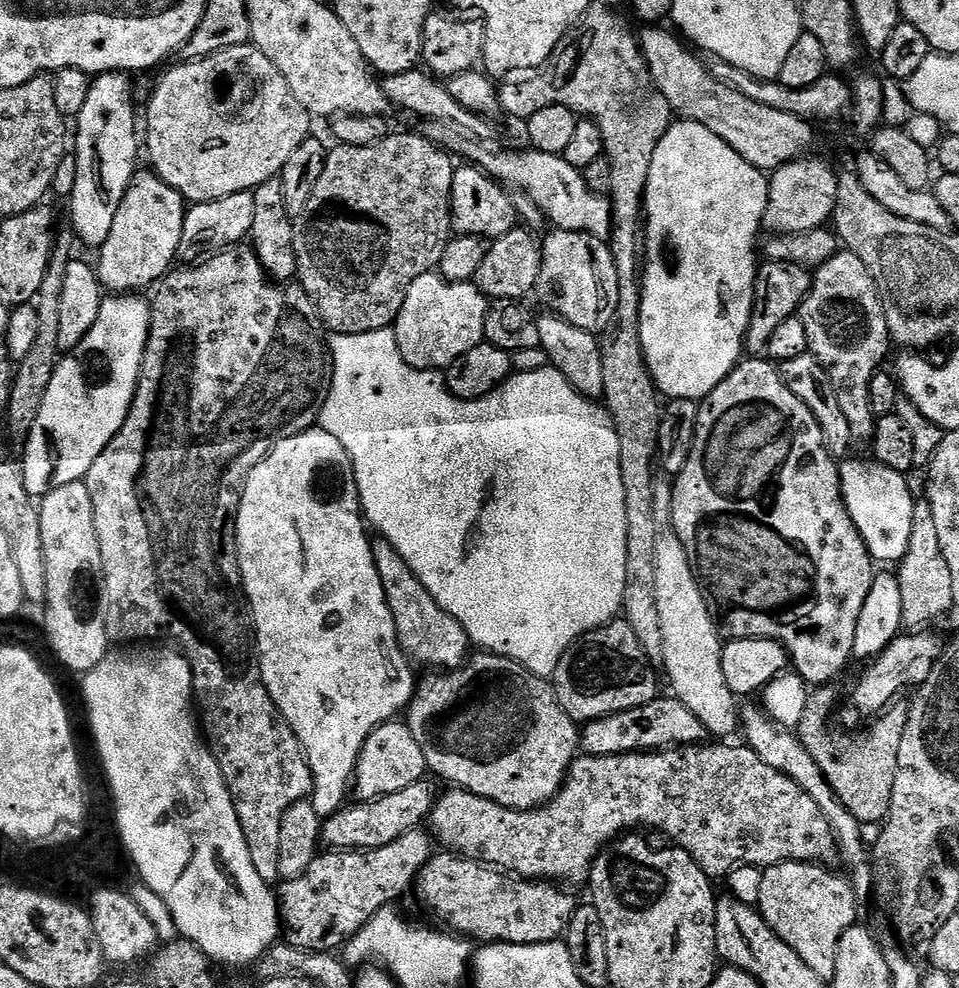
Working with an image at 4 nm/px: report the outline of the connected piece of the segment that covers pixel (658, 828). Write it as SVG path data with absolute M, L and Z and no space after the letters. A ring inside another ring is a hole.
M705 742L702 744L694 744L691 746L673 746L667 750L661 750L658 752L631 752L630 754L622 754L621 756L586 756L581 755L579 758L573 760L572 765L568 767L568 774L564 778L564 785L560 787L560 793L554 797L548 804L544 805L542 808L533 808L531 812L513 812L510 808L503 808L502 806L498 806L494 802L490 802L486 798L482 798L478 794L474 794L473 792L466 792L463 790L448 790L452 792L448 792L439 797L437 799L435 806L432 807L432 815L428 817L426 824L427 827L430 829L431 835L434 837L435 843L439 845L441 849L447 850L457 856L464 857L465 860L478 860L481 861L489 866L495 866L497 869L503 870L505 873L508 874L515 874L517 877L526 879L526 880L534 880L537 882L559 882L561 885L564 886L572 886L568 884L580 884L589 879L592 875L592 864L596 861L596 857L600 855L601 852L605 851L606 846L611 845L613 841L617 839L621 834L628 834L631 828L653 828L656 832L661 832L664 836L669 836L671 843L675 845L675 847L680 848L686 854L690 854L690 858L694 858L694 862L698 862L698 866L704 871L704 873L710 878L717 878L716 876L721 876L721 878L727 877L730 872L732 872L735 868L746 867L748 865L752 865L756 868L761 870L766 868L772 868L776 864L785 864L786 862L790 862L791 860L797 860L798 862L802 862L803 864L809 862L828 862L828 859L831 856L835 857L837 855L837 848L836 848L836 840L834 834L831 832L830 824L826 820L824 814L822 814L822 810L818 808L817 802L814 802L814 799L810 798L807 794L806 790L802 788L798 784L798 782L790 779L785 773L780 773L778 770L774 769L773 766L768 766L766 762L762 762L762 759L754 752L754 750L747 746L741 746L741 748L735 748L732 745L732 742Z

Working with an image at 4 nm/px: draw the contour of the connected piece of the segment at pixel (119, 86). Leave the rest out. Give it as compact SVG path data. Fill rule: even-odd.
M101 72L93 79L90 95L82 105L79 116L74 120L74 155L77 158L77 182L70 197L72 203L72 224L79 243L89 244L98 250L114 226L114 214L122 206L122 198L138 171L136 165L136 108L132 105L132 84L122 72Z

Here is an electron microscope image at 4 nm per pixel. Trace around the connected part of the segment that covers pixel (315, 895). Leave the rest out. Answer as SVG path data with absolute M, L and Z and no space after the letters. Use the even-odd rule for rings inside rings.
M424 830L407 832L402 838L381 848L371 848L369 852L328 850L317 855L301 876L284 880L279 885L283 939L290 946L305 948L307 952L339 949L358 935L374 914L395 905L395 900L413 887L416 877L433 855L433 837Z

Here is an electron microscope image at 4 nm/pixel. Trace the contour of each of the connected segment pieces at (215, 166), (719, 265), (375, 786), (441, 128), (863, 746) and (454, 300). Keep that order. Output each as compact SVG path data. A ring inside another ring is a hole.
M251 42L230 46L221 52L201 56L199 60L180 62L177 68L170 69L157 82L156 89L148 100L148 160L152 163L149 165L151 171L160 176L162 182L174 186L174 190L178 190L178 194L182 194L189 205L230 198L230 194L239 192L252 192L258 186L262 186L262 182L277 179L286 166L286 161L290 159L290 154L294 154L294 150L298 150L298 146L302 146L302 142L309 139L308 120L310 121L310 113L304 109L302 102L298 102L298 98L294 98L294 90L286 86L286 78L278 74L278 66L274 66L274 62L270 62L270 58L262 54L262 50L258 50Z
M677 119L666 130L662 142L658 142L658 150L654 150L654 158L650 162L650 178L644 191L644 216L646 217L646 263L642 268L642 287L640 289L640 333L642 334L642 350L646 358L646 366L656 384L656 390L661 397L668 400L701 401L717 388L724 379L736 369L745 355L744 335L748 332L750 314L754 306L754 286L756 285L756 270L758 259L758 241L764 228L764 215L768 201L769 177L759 172L750 162L746 162L718 134L706 130L706 126L698 126L698 122ZM664 247L672 251L672 268L664 257Z
M390 720L374 729L362 746L360 758L356 761L355 799L377 800L386 794L398 794L398 790L406 790L406 786L425 779L427 772L428 763L422 754L422 746L418 746L414 734L410 734L407 723Z
M428 122L423 127L422 134L432 143L439 144L457 157L465 156L468 159L465 161L484 171L507 189L528 195L553 229L561 232L585 232L601 238L611 237L611 199L594 194L594 190L586 186L583 171L570 166L570 162L566 162L563 156L542 154L535 150L511 152L508 148L491 148L491 143L465 138L457 129L447 124Z
M820 686L809 695L806 711L798 729L798 737L821 768L826 782L846 808L864 826L879 825L887 817L892 801L894 778L898 766L898 746L902 746L902 730L908 721L907 707L893 703L883 714L877 715L865 732L856 737L843 736L828 729L828 719L836 708L835 687Z
M436 272L414 278L414 286L406 290L402 310L394 325L402 358L411 368L420 368L423 372L448 369L466 354L466 350L474 350L474 346L485 343L489 303L489 297L483 296L475 283L455 284L443 280Z

